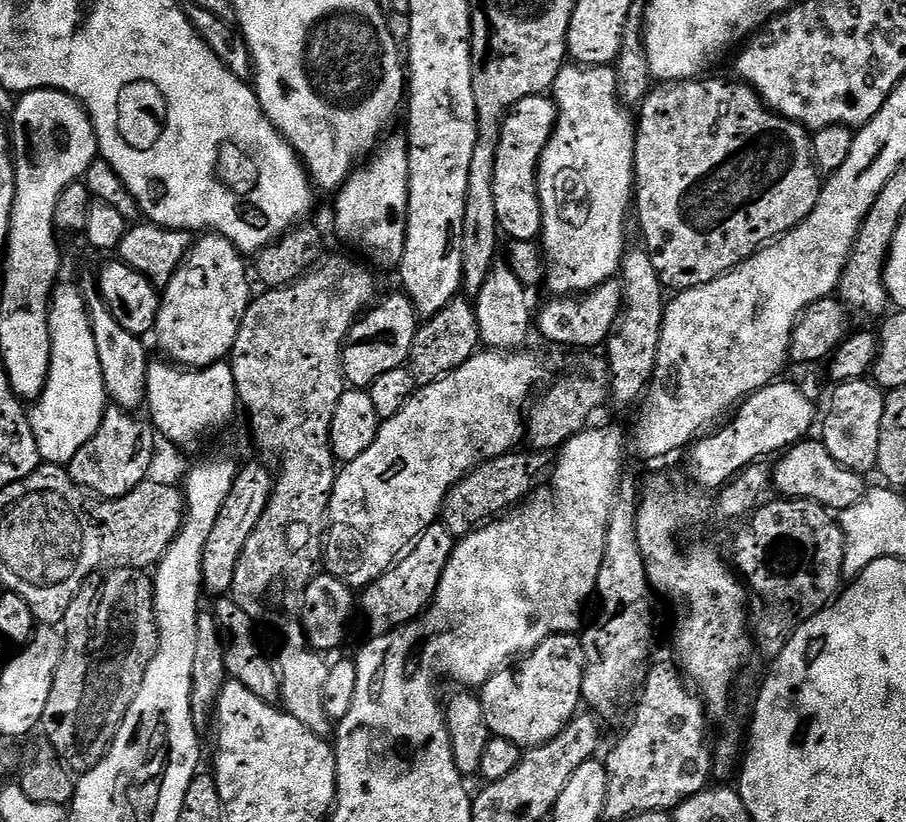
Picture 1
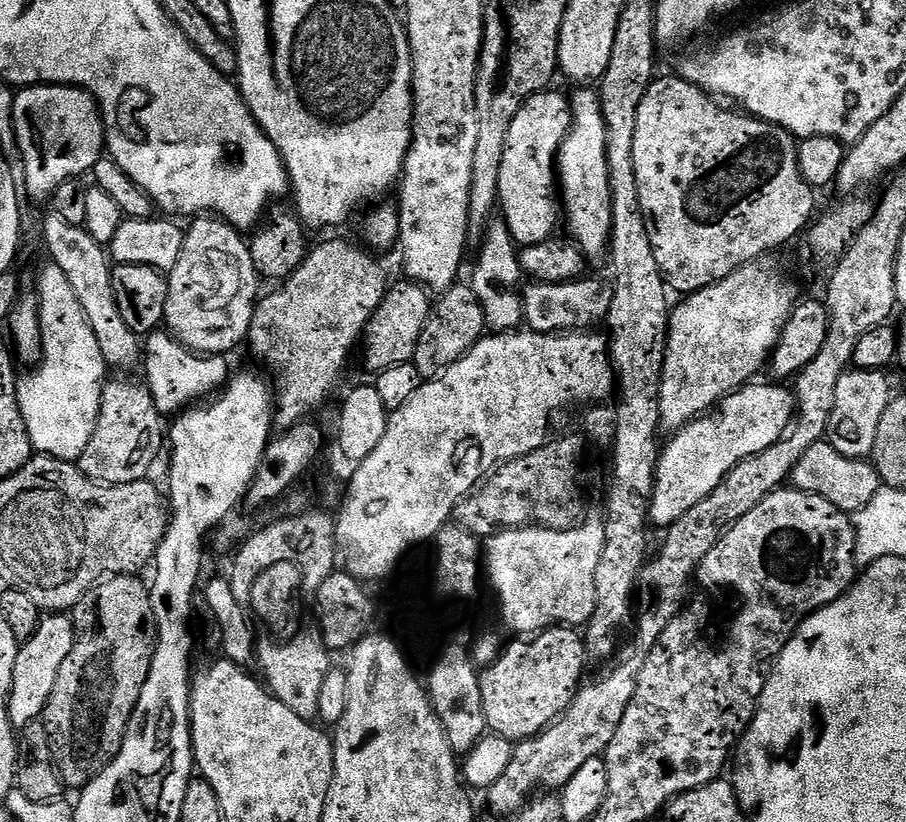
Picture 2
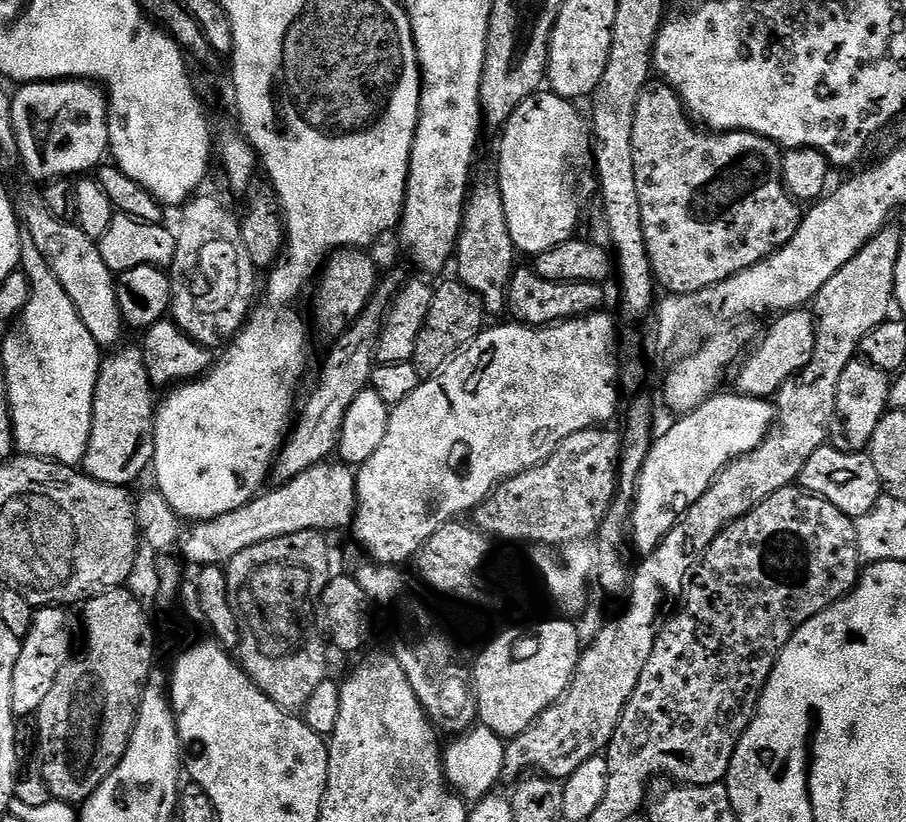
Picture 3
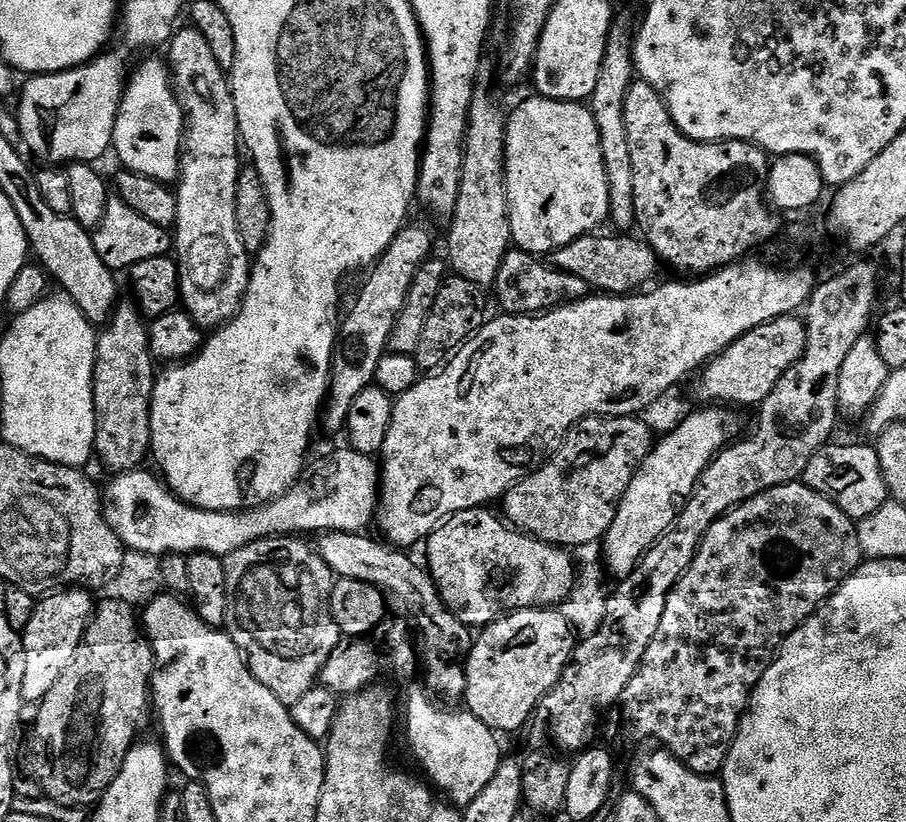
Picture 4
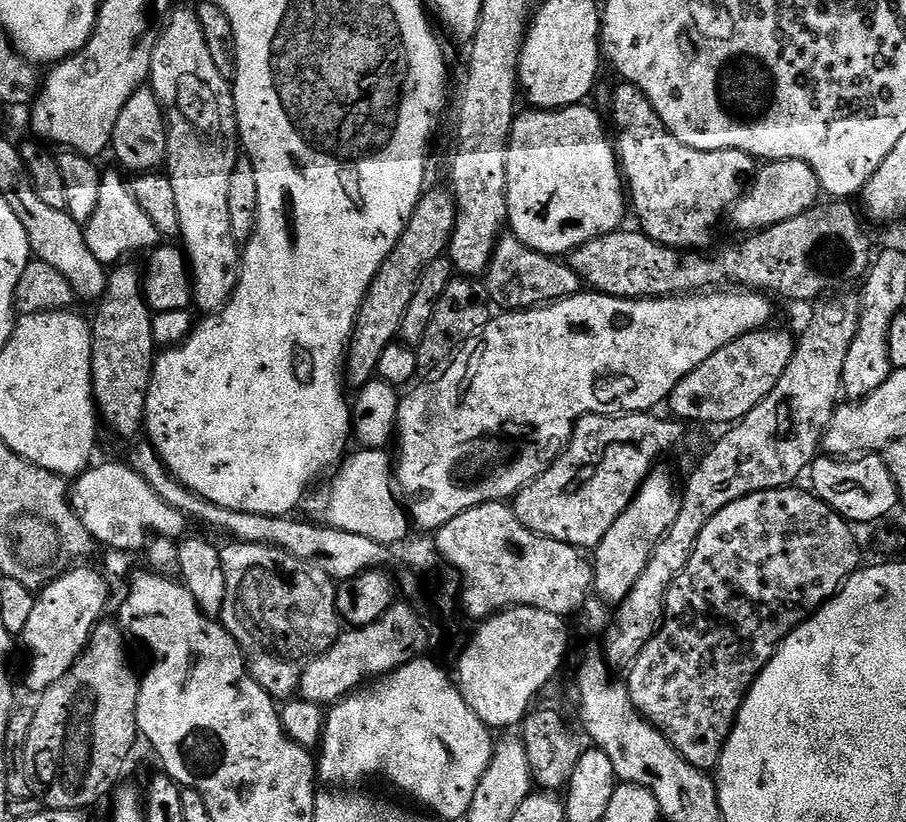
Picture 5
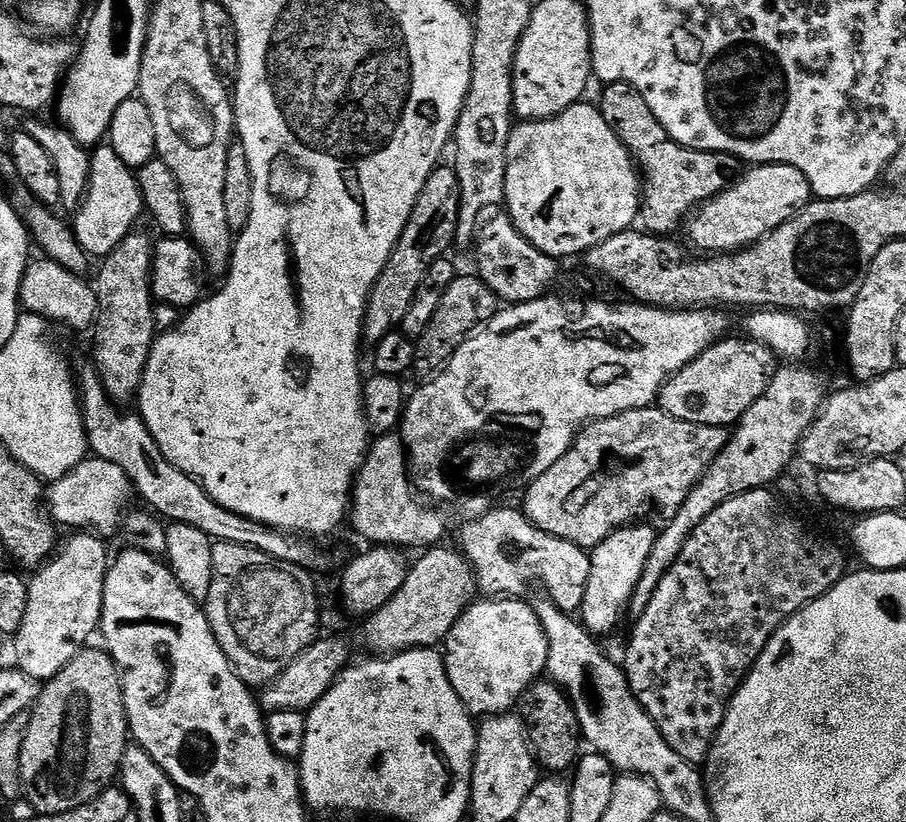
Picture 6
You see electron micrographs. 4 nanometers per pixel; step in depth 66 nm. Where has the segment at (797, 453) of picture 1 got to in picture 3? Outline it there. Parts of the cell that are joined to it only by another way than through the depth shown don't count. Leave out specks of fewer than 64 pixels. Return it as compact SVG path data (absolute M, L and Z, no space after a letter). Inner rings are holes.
M825 446L814 450L814 454L810 454L806 461L806 466L802 466L798 484L807 492L826 498L826 502L838 506L842 514L853 518L865 516L870 510L874 510L882 495L878 470L874 470L871 456L864 452L846 452L839 446Z

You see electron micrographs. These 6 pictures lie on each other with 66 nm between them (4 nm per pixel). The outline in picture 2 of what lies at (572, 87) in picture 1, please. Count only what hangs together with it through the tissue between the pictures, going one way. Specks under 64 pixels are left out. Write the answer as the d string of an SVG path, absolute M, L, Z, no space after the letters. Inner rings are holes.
M580 86L575 89L576 93L571 93L570 103L572 106L572 128L568 131L568 137L564 140L564 145L560 148L560 155L558 157L558 188L564 191L564 200L562 196L562 212L568 215L568 228L571 239L579 244L584 252L585 257L592 258L592 256L605 255L608 248L608 237L612 235L612 195L610 194L610 178L608 177L608 163L606 162L606 126L604 125L604 115L600 109L600 97L597 89L592 86Z

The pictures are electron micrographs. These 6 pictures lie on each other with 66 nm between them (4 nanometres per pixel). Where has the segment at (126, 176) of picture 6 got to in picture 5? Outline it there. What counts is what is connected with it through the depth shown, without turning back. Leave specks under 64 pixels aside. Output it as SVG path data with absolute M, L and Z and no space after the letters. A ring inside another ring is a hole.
M105 171L100 178L101 186L98 189L98 210L90 218L90 222L83 225L86 246L90 246L90 251L98 262L106 266L115 266L128 256L131 252L144 252L157 247L161 243L162 237L158 226L150 222L146 210L138 206L134 194L127 186L127 183L116 172Z

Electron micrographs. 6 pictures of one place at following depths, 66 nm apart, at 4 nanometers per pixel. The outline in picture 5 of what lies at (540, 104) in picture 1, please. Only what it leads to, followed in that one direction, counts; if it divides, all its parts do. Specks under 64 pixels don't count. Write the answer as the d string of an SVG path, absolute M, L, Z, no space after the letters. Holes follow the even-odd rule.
M587 103L572 104L569 108L549 108L547 110L521 111L512 124L512 133L508 139L508 153L506 154L506 182L508 183L508 224L511 235L516 236L526 246L544 252L548 256L557 258L573 252L588 240L603 236L605 232L615 232L624 220L624 204L626 208L626 181L618 159L618 152L610 139L610 132L604 129L600 116L594 109L588 108Z

